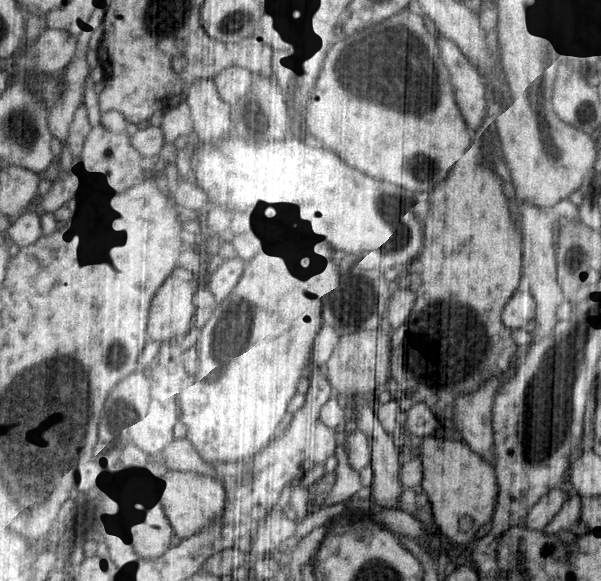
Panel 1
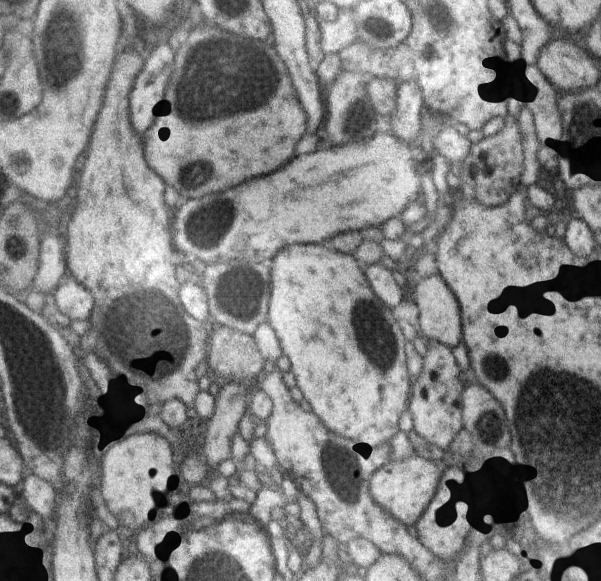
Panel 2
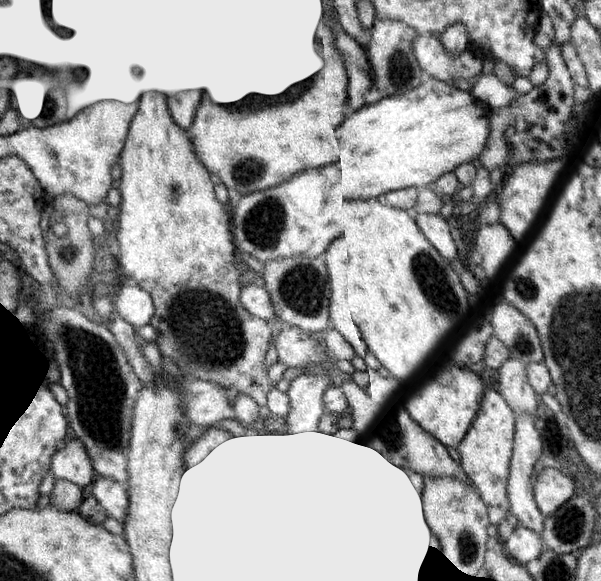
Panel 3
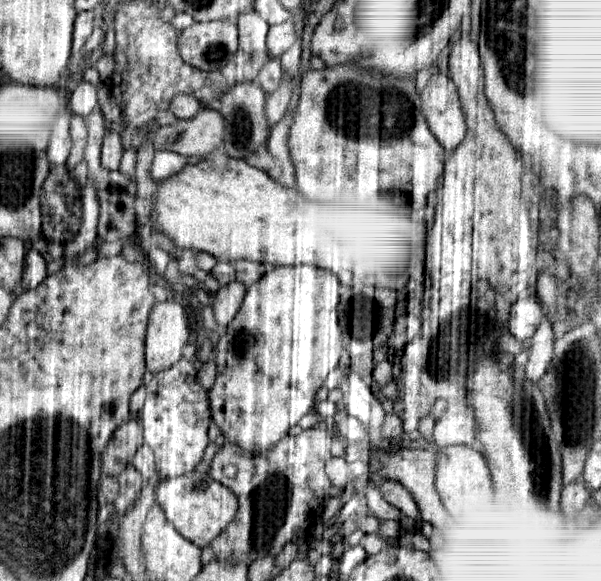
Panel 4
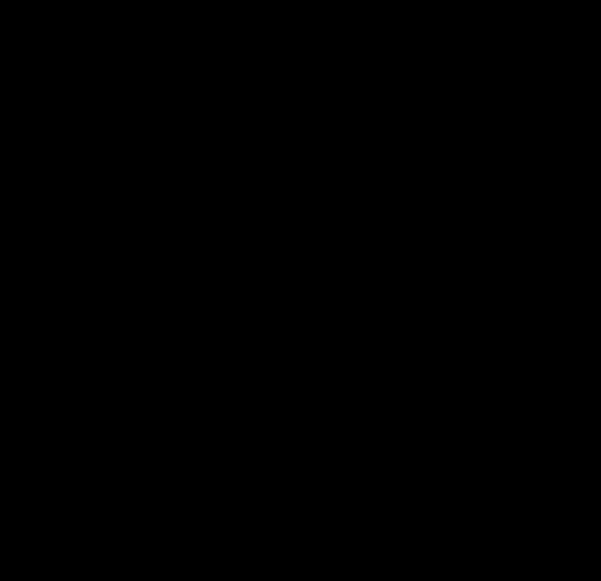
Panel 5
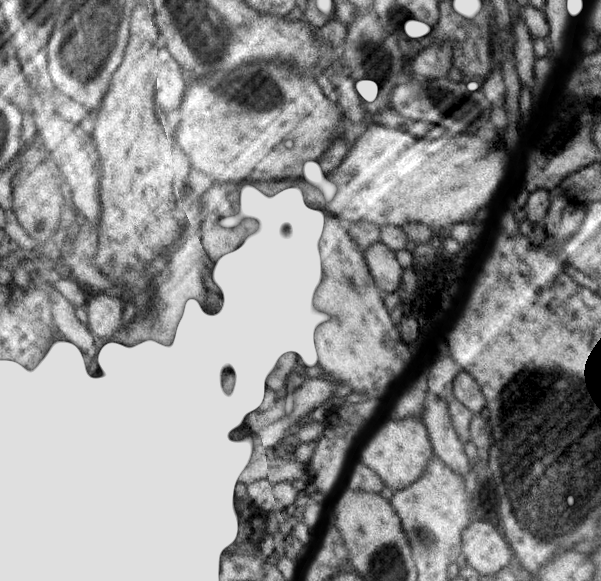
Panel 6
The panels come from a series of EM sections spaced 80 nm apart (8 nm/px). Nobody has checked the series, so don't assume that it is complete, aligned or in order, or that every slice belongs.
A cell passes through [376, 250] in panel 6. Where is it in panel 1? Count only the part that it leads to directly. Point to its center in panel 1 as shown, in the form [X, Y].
[222, 282]

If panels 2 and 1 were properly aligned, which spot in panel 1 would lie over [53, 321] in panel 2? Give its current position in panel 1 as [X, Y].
[538, 329]

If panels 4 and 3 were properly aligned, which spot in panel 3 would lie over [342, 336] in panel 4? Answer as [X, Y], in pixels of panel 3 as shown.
[329, 308]

